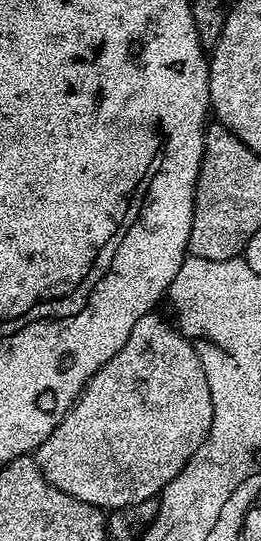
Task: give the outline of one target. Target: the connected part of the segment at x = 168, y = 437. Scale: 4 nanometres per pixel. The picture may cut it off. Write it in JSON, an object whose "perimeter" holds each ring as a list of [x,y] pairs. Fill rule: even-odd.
{"perimeter":[[[151,312],[136,320],[132,332],[128,332],[128,340],[124,340],[124,348],[90,377],[74,407],[36,451],[42,475],[52,485],[103,512],[158,498],[184,464],[188,464],[196,448],[204,444],[208,428],[212,428],[212,392],[208,392],[200,356],[196,356],[196,348],[192,348],[177,325],[169,326],[156,315]]]}

